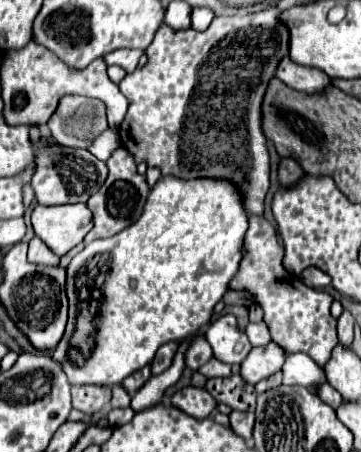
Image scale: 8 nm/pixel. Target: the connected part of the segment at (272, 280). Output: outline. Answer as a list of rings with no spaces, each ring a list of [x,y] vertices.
[[[250,215],[250,227],[246,231],[244,243],[246,255],[240,263],[240,271],[230,283],[230,289],[246,289],[254,295],[254,299],[264,309],[264,321],[270,327],[272,339],[282,345],[286,353],[302,351],[308,353],[318,365],[324,365],[330,351],[338,344],[337,320],[330,312],[333,298],[326,291],[306,287],[300,277],[284,269],[284,247],[278,243],[274,227],[264,217]]]

